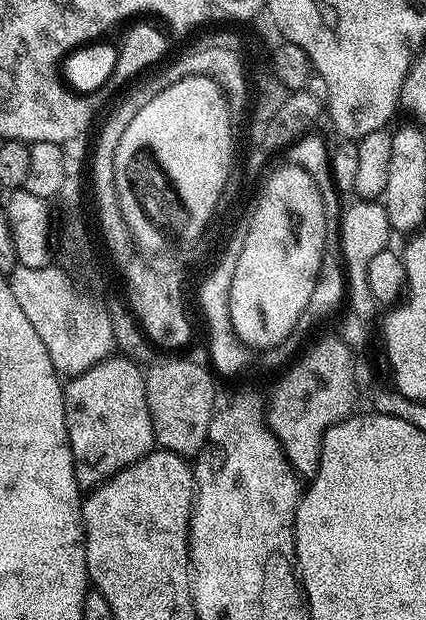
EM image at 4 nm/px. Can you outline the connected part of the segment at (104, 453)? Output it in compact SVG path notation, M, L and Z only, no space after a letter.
M111 354L86 372L73 376L65 384L62 396L74 476L79 488L95 488L155 450L146 377L143 368L125 354Z

